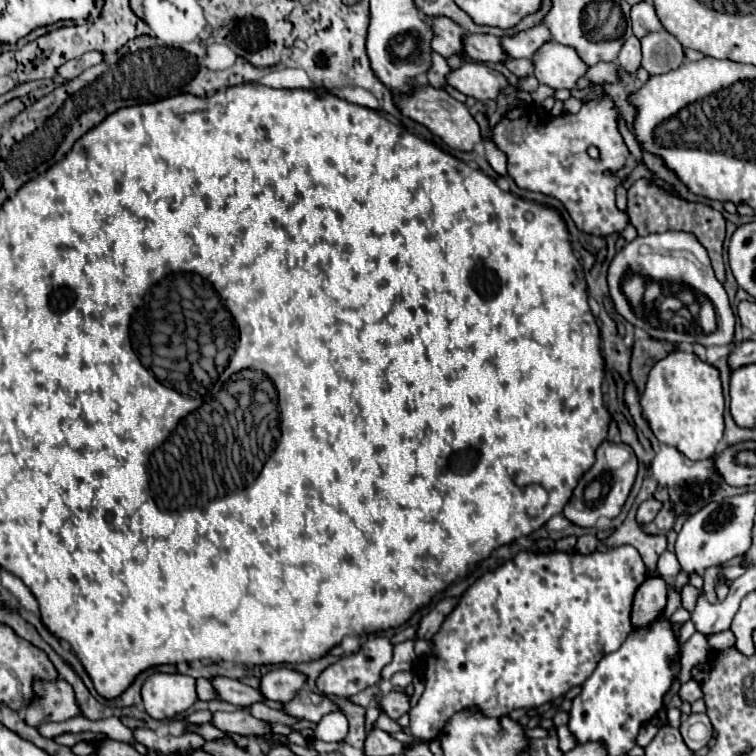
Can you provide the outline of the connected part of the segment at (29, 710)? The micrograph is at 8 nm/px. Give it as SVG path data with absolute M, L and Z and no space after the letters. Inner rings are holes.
M36 680L34 696L26 706L26 710L22 712L22 718L30 726L40 726L46 722L62 722L78 714L80 710L74 700L74 690L68 682Z

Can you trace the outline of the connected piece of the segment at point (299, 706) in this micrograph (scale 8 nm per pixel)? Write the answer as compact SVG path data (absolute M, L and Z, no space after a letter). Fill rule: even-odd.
M302 688L292 702L284 704L284 712L290 716L296 716L300 720L310 720L310 722L320 722L322 716L340 710L338 704L334 704L328 696L322 696L318 692Z

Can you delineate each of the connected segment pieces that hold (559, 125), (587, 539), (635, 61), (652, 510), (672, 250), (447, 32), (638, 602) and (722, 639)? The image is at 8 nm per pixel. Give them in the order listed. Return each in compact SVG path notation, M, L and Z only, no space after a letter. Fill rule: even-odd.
M610 96L584 104L578 114L564 112L546 126L538 120L536 106L530 104L520 104L506 112L494 130L488 128L488 118L484 114L476 114L476 122L482 128L482 136L492 134L498 148L506 152L508 174L516 186L560 200L568 214L572 214L572 220L580 232L610 236L622 234L628 226L628 214L618 210L614 198L614 188L620 180L616 176L604 176L604 170L622 168L624 160L630 156L616 128L616 112ZM588 146L596 146L600 150L600 158L590 158L586 154Z
M586 534L586 536L580 536L580 538L578 538L576 550L578 550L580 554L592 554L592 552L596 550L596 546L598 546L598 538L592 536L592 534Z
M630 36L626 40L626 44L622 46L620 50L620 56L618 56L618 64L630 74L630 76L636 76L638 68L642 66L642 52L640 52L640 40L636 36Z
M650 498L650 500L646 500L646 502L640 504L638 514L636 514L636 520L638 520L640 524L650 524L650 522L656 518L656 514L658 514L660 508L662 508L662 504L660 504L658 500Z
M664 232L664 234L650 234L650 236L638 236L636 240L628 242L612 260L610 270L608 270L608 286L610 286L610 296L616 304L618 314L622 314L630 324L634 324L636 328L646 330L652 338L658 340L668 340L674 344L680 342L700 342L704 346L728 346L734 340L734 328L736 328L736 316L732 312L730 300L726 296L724 286L718 282L718 278L714 276L714 270L710 266L710 258L706 248L702 248L702 244L698 244L696 236L690 236L690 232ZM630 270L650 282L682 282L686 284L690 290L704 294L716 310L716 320L718 326L714 332L710 334L698 334L698 336L676 336L676 328L674 326L666 326L658 320L644 320L634 316L634 310L626 298L626 294L622 292L622 280L624 280L624 272Z
M428 18L428 24L434 28L434 40L432 40L432 48L442 54L444 58L450 56L458 56L462 54L464 60L468 60L466 52L462 52L462 28L452 22L450 18Z
M648 578L636 592L632 608L632 628L648 628L658 620L666 608L666 582L662 578Z
M731 630L712 634L706 637L708 643L717 651L721 651L734 646L735 638Z

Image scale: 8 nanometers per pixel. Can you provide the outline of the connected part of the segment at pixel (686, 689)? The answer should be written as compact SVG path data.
M688 680L686 684L680 686L680 692L678 692L680 700L682 702L696 702L698 698L702 698L702 684L698 684L698 680Z

